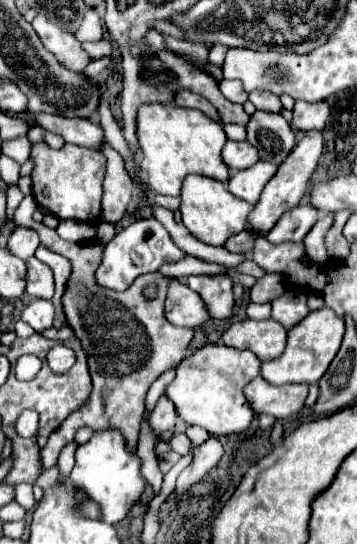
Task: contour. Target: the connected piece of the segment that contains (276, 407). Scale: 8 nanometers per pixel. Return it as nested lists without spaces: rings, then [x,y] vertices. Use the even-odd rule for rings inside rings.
[[[262,377],[244,387],[244,395],[256,413],[268,413],[276,419],[288,419],[304,407],[308,385],[270,385]]]

